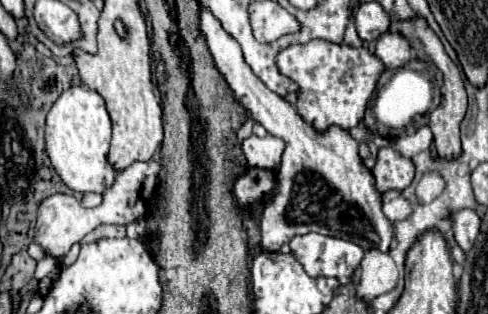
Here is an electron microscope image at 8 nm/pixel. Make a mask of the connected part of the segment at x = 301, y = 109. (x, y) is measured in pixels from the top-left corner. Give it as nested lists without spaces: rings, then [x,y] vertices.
[[[311,40],[307,44],[291,44],[277,54],[279,72],[297,84],[297,114],[317,132],[327,132],[329,126],[353,130],[365,116],[377,80],[385,70],[383,62],[367,48],[353,48],[345,42]]]

